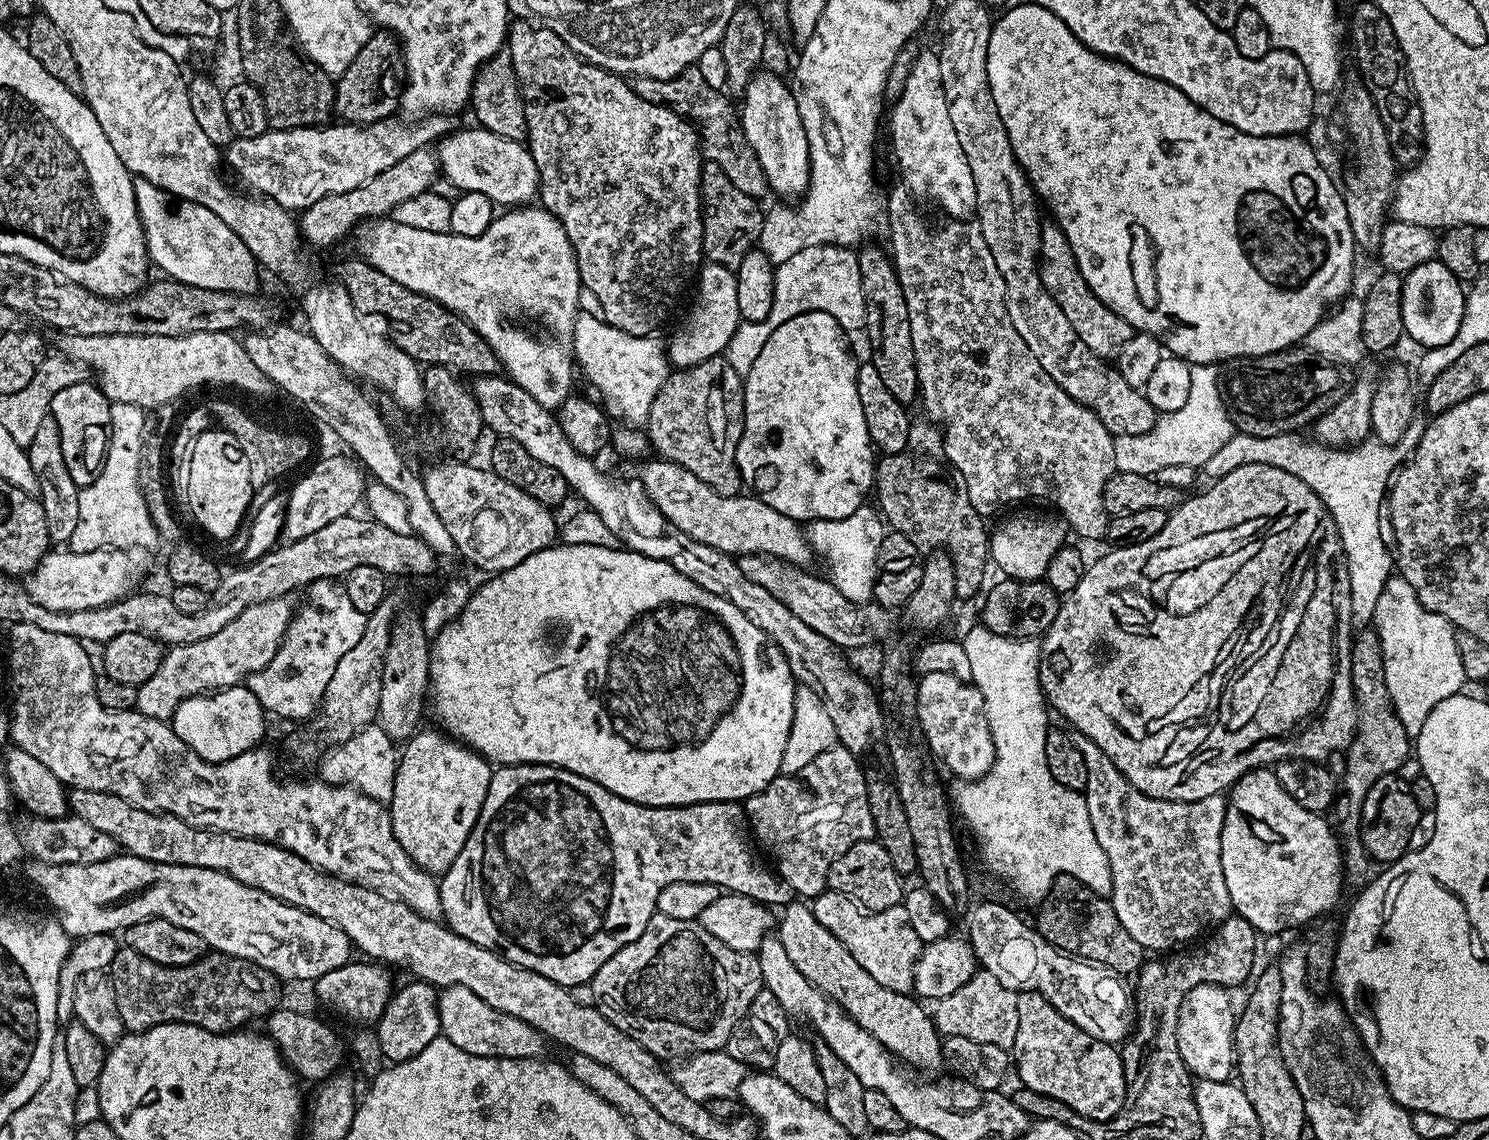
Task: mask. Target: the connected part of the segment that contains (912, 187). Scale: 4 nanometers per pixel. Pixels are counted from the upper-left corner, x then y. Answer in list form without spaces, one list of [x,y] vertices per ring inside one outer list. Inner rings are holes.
[[[935,51],[924,52],[913,59],[902,92],[895,97],[893,104],[896,105],[892,108],[892,121],[888,124],[888,132],[892,135],[892,152],[896,155],[896,164],[904,175],[903,187],[907,188],[917,201],[929,200],[930,203],[937,204],[945,212],[945,217],[971,217],[976,211],[974,174],[970,174],[970,162],[966,162],[966,153],[958,143],[954,122],[950,122],[950,106],[946,102],[942,86],[942,66]]]

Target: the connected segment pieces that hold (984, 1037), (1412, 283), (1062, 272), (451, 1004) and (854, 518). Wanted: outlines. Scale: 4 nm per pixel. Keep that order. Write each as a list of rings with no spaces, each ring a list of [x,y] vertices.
[[[977,970],[970,982],[958,986],[954,994],[935,1001],[934,1019],[941,1037],[974,1038],[974,1042],[990,1042],[990,1046],[1011,1050],[1014,1038],[1018,1038],[1018,995],[1012,989],[1002,986],[994,974]]]
[[[1440,259],[1422,262],[1422,266],[1414,266],[1403,277],[1402,286],[1402,322],[1407,339],[1417,340],[1421,349],[1427,350],[1446,346],[1458,334],[1458,326],[1462,326],[1464,317],[1465,285],[1446,270]]]
[[[1055,222],[1045,223],[1040,230],[1040,281],[1042,286],[1058,302],[1062,314],[1066,314],[1066,322],[1074,326],[1074,331],[1078,333],[1078,338],[1090,346],[1090,350],[1101,358],[1116,358],[1122,350],[1122,346],[1130,341],[1134,329],[1127,324],[1114,310],[1110,310],[1108,305],[1103,304],[1086,286],[1086,278],[1078,270],[1078,262],[1070,250],[1070,242],[1066,234],[1060,229],[1060,225]]]
[[[450,986],[439,989],[436,997],[438,1006],[438,1018],[440,1019],[440,1031],[458,1050],[466,1050],[471,1056],[497,1056],[498,1058],[522,1058],[523,1060],[535,1060],[543,1057],[546,1037],[537,1028],[522,1022],[522,1018],[514,1018],[514,1014],[502,1014],[502,1010],[494,1010],[494,1006],[486,1006],[474,990],[466,990],[466,986]]]
[[[865,504],[844,519],[813,520],[806,530],[808,543],[813,551],[826,559],[828,579],[848,600],[861,605],[872,600],[877,576],[878,549],[886,535],[877,509],[872,508]]]

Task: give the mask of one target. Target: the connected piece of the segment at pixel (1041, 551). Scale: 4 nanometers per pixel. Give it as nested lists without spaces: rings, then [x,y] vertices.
[[[1016,512],[1008,516],[990,532],[990,560],[1001,568],[1009,580],[1038,580],[1050,566],[1050,558],[1065,547],[1070,528],[1059,515],[1031,516],[1028,512]]]

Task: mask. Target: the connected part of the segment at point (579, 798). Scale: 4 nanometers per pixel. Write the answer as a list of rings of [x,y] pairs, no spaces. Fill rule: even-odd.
[[[505,764],[493,771],[490,786],[486,790],[486,802],[478,814],[474,830],[470,830],[470,838],[466,838],[466,846],[462,846],[462,854],[458,854],[448,871],[439,877],[440,907],[447,927],[462,938],[491,952],[499,952],[510,963],[534,974],[542,974],[542,978],[550,978],[550,982],[558,982],[571,990],[579,984],[591,982],[594,974],[598,974],[598,970],[614,953],[634,942],[634,938],[646,930],[646,922],[650,922],[650,918],[657,913],[658,894],[674,882],[706,882],[718,886],[725,893],[736,892],[765,906],[787,906],[793,903],[794,893],[790,885],[780,879],[767,863],[764,865],[756,857],[755,851],[757,849],[750,835],[748,818],[744,815],[744,805],[735,800],[711,800],[705,804],[685,804],[674,808],[649,808],[646,804],[635,804],[606,790],[606,786],[598,786],[598,782],[590,782],[590,778],[582,778],[565,768],[555,768],[553,764]]]

